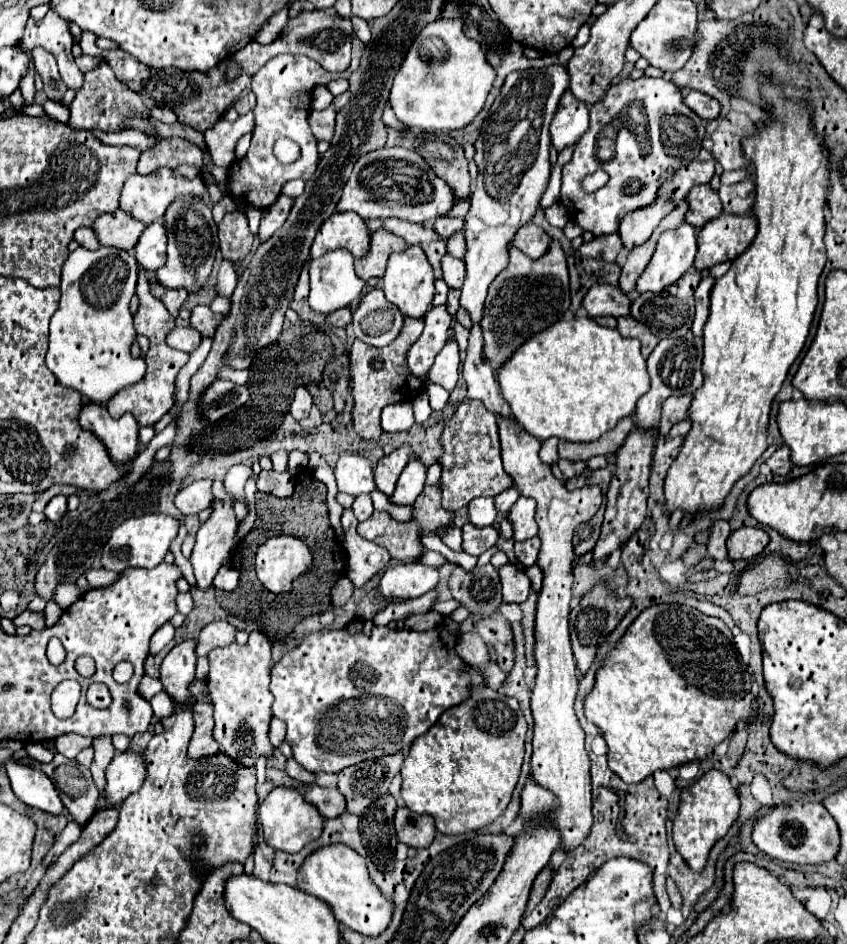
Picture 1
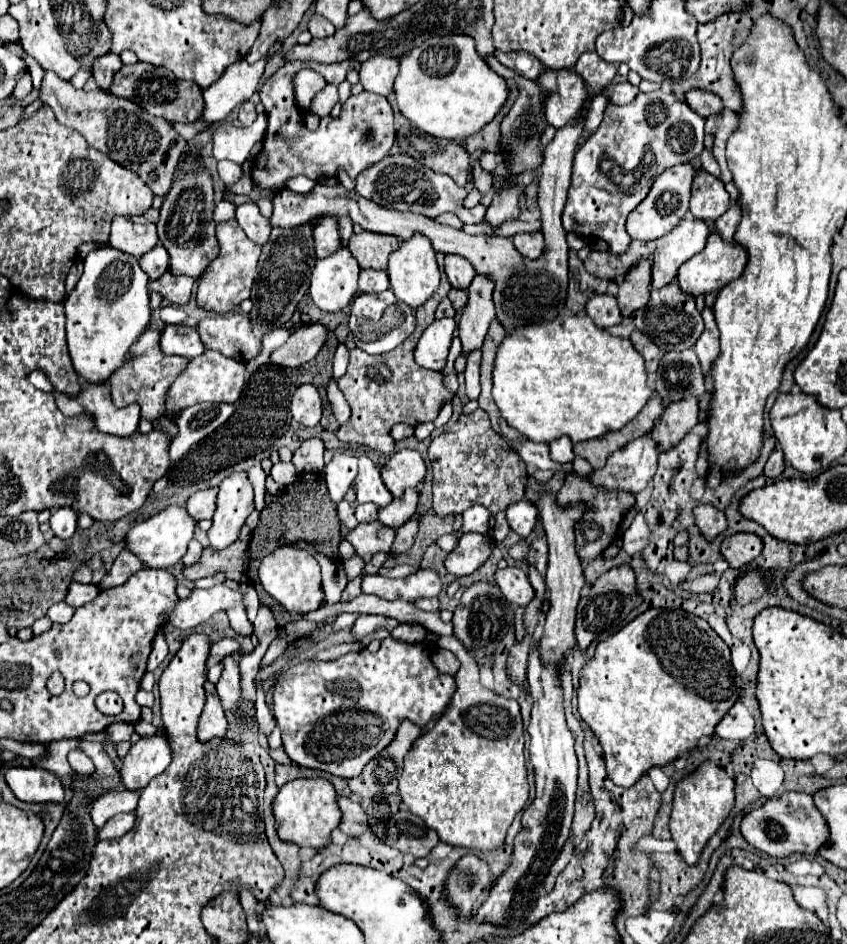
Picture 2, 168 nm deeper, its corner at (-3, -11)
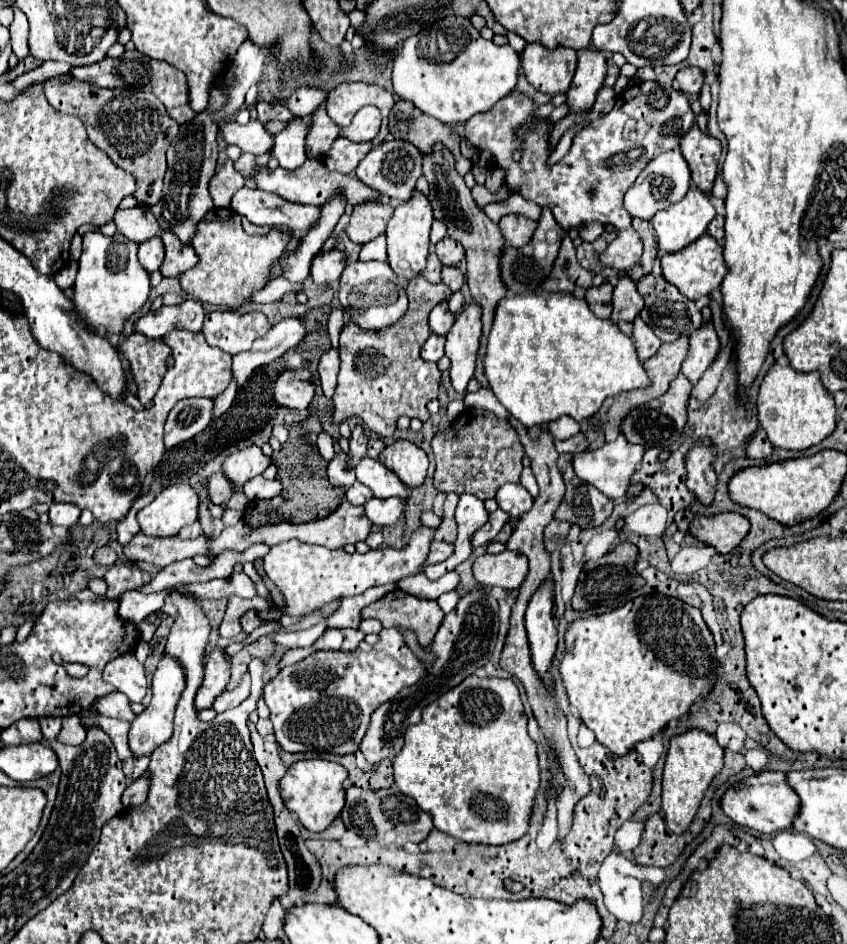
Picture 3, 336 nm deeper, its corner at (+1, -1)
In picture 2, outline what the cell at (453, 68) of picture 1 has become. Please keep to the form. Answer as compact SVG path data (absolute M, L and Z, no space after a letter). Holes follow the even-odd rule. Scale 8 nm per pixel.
M445 35L427 39L401 57L401 71L395 79L399 111L421 131L461 141L483 129L509 97L507 81L479 57L469 35Z

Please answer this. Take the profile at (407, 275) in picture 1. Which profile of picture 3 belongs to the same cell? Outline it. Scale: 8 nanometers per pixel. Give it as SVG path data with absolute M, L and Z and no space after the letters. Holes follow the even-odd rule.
M415 191L415 197L411 201L395 207L393 217L387 225L387 263L391 265L397 277L413 279L419 273L423 273L427 265L427 255L429 255L431 223L433 223L433 209L427 197L423 197L423 193L419 191Z

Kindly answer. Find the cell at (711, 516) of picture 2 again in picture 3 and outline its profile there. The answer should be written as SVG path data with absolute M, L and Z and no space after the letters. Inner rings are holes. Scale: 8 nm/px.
M707 439L695 443L687 455L687 489L705 507L709 507L715 499L717 475L711 467L713 459L715 449L709 445Z

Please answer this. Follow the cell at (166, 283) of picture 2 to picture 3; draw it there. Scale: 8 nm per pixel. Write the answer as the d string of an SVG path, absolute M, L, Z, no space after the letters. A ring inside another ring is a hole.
M163 233L161 239L165 243L165 261L159 269L163 277L177 279L179 273L185 273L187 269L195 267L197 257L195 257L195 251L191 249L191 245L181 245L181 241L177 241L177 237L173 233Z

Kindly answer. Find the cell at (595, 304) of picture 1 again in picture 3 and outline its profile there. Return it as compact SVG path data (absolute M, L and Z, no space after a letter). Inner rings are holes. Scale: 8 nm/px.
M603 283L601 287L591 287L585 293L585 299L589 303L589 309L601 317L601 319L609 319L611 317L611 295L613 295L613 285L611 283Z

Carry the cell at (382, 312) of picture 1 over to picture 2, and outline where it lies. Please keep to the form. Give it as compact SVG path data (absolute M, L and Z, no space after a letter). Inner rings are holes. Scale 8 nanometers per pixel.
M391 289L381 291L381 293L359 293L351 305L349 329L351 329L359 349L363 349L371 355L377 355L377 353L395 349L399 343L405 341L405 337L409 337L413 333L415 313L405 303L399 303L399 299L395 299Z

